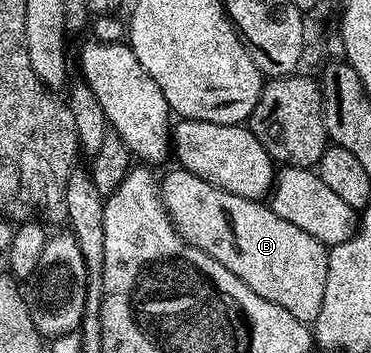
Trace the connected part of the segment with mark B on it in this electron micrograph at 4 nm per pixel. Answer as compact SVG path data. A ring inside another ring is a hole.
M174 169L168 173L157 187L157 198L169 220L171 227L190 247L201 249L213 261L225 265L233 277L245 281L257 297L265 297L265 301L273 301L273 305L281 305L285 313L297 317L297 321L314 325L317 313L321 313L321 301L325 301L325 277L327 276L328 248L317 237L309 237L305 229L297 229L285 221L285 217L277 217L273 209L257 199L237 197L201 177L182 169Z

